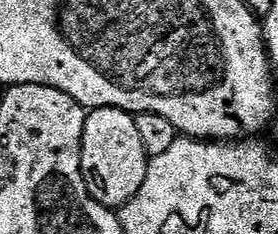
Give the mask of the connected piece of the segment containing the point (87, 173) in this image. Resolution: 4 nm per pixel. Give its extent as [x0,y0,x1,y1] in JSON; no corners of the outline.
[82,109,150,210]

